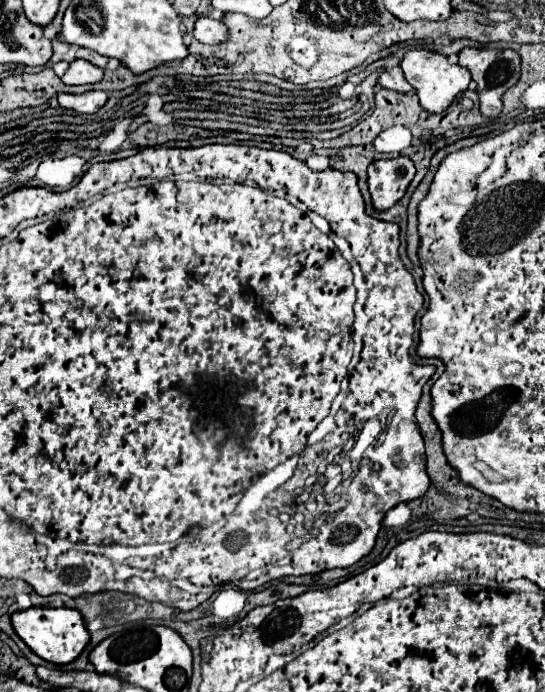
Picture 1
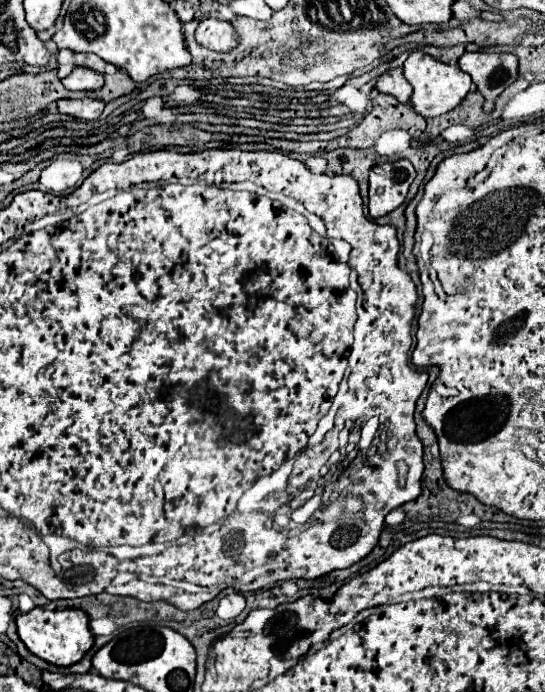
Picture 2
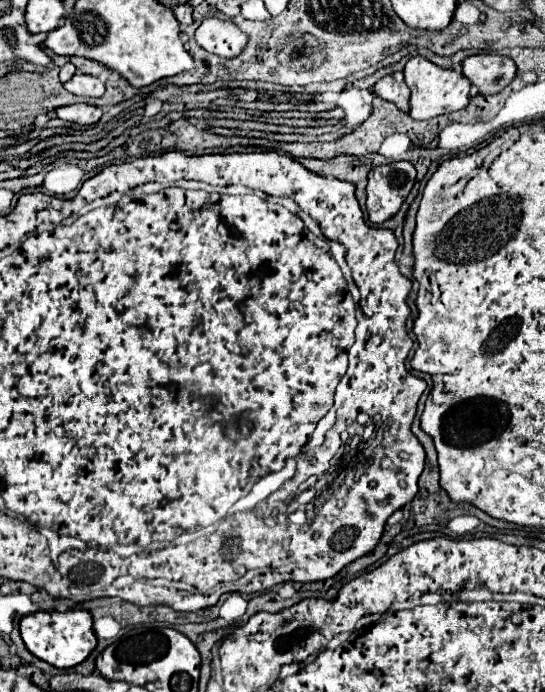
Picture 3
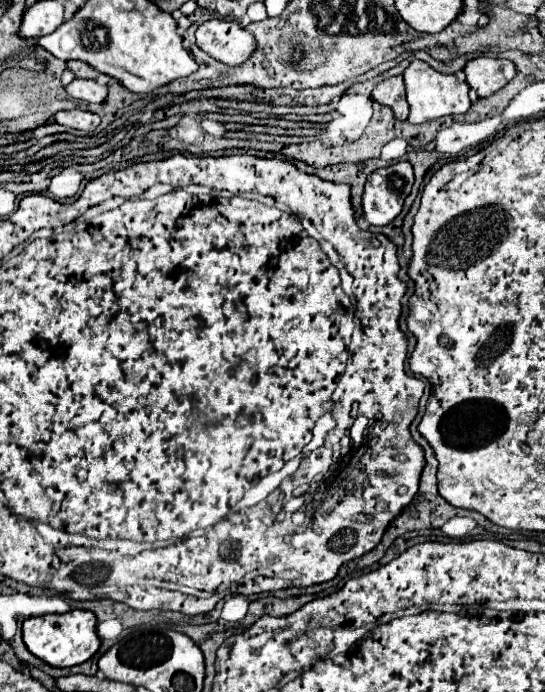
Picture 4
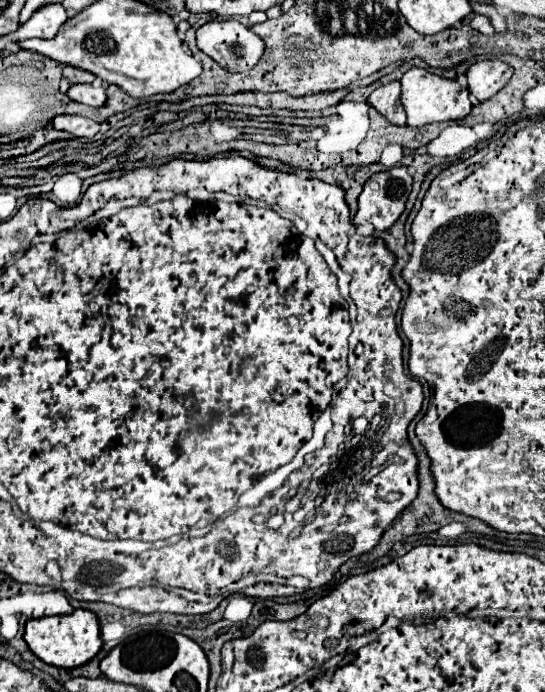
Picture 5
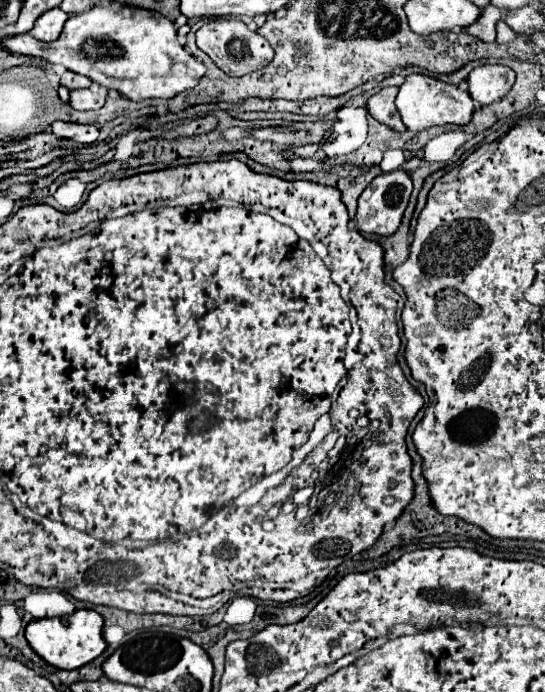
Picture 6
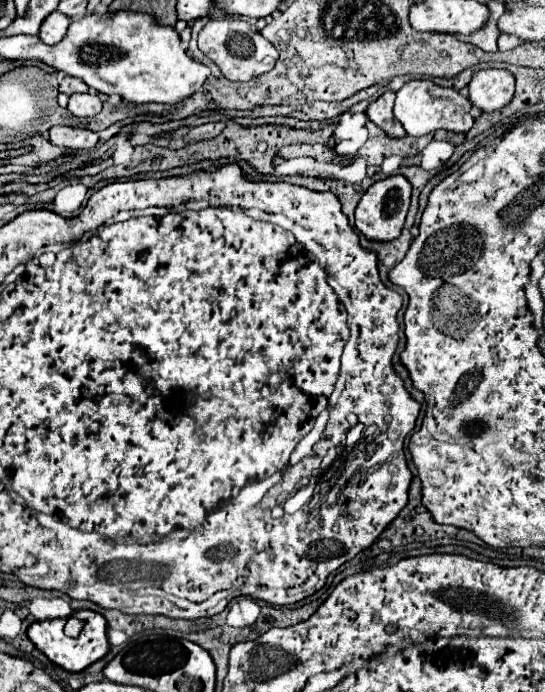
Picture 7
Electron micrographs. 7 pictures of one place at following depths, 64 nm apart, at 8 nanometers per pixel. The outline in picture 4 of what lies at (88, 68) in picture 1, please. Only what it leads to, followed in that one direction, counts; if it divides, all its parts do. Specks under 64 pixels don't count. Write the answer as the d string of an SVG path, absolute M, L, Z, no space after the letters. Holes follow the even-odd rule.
M76 78L76 80L72 80L72 82L66 86L66 92L68 92L72 98L100 104L100 102L104 102L104 98L106 98L106 94L108 94L108 88L96 84L94 80Z

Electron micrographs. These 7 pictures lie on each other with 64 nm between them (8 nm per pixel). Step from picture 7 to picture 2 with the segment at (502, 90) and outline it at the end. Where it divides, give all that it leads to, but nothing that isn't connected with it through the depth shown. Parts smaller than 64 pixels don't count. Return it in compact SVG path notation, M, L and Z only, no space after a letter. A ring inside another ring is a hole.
M466 52L458 66L470 74L478 92L486 98L484 110L492 112L492 104L502 90L518 78L518 60L514 54L496 54L496 52Z

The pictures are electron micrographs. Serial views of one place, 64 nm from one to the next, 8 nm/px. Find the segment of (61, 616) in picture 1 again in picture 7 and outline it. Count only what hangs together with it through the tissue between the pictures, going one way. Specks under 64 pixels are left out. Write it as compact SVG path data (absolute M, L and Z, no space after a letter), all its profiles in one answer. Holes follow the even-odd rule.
M78 610L74 616L86 622L86 626L84 626L84 630L80 632L78 638L68 638L64 634L64 626L66 626L64 618L34 622L28 628L28 636L36 644L36 648L42 650L54 664L62 666L68 672L82 672L90 664L94 664L96 660L104 658L110 650L110 644L108 644L108 636L106 636L106 618L104 616L100 616L98 612L92 612L92 610Z

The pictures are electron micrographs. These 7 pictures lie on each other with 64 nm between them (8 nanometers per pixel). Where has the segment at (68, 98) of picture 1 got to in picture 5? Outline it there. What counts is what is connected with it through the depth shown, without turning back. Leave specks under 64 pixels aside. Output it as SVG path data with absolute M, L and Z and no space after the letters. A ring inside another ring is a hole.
M56 116L52 120L52 126L56 130L66 130L74 138L88 138L88 140L100 132L100 124L84 116Z

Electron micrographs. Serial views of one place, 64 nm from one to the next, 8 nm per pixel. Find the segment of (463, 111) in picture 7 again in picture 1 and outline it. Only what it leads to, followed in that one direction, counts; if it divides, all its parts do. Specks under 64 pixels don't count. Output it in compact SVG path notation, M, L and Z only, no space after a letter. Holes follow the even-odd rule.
M410 50L410 52L406 52L400 66L404 70L406 80L414 86L418 100L420 100L420 106L426 112L432 112L432 114L444 112L462 92L466 92L466 88L470 84L470 72L466 68L452 64L446 56L430 52L430 50Z

